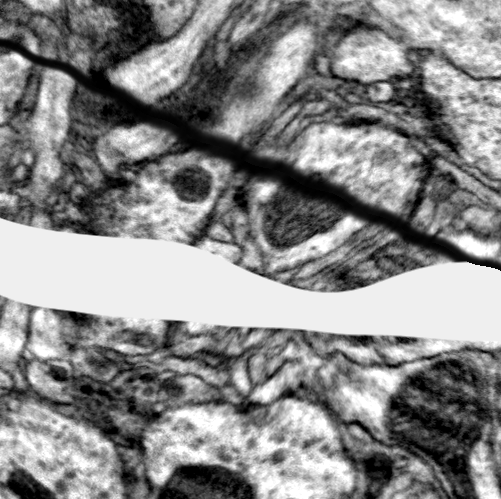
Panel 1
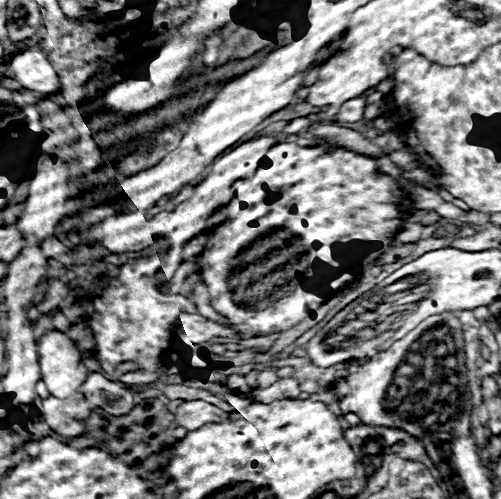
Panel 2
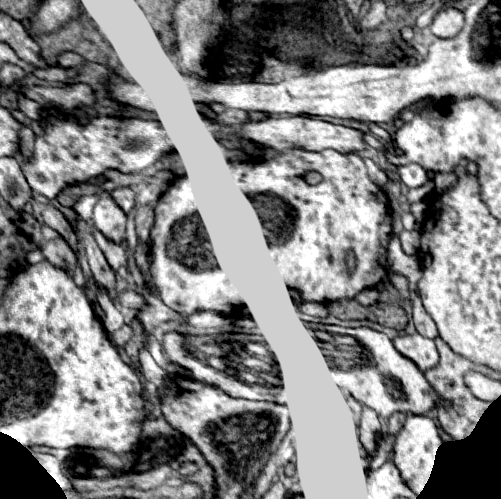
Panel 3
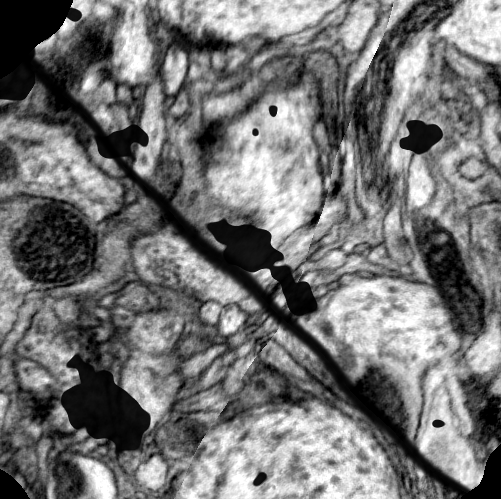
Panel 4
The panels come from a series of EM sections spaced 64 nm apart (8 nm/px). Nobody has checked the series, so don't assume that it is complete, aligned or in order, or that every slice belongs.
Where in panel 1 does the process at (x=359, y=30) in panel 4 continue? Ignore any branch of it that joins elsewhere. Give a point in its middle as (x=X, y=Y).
(x=486, y=223)

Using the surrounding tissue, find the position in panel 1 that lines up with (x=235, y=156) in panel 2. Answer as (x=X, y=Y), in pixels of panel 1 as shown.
(x=265, y=147)

